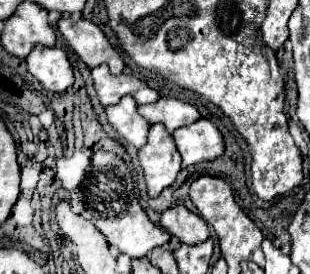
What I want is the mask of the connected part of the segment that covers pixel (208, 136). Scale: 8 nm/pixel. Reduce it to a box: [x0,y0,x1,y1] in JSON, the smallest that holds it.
[172,119,224,167]

